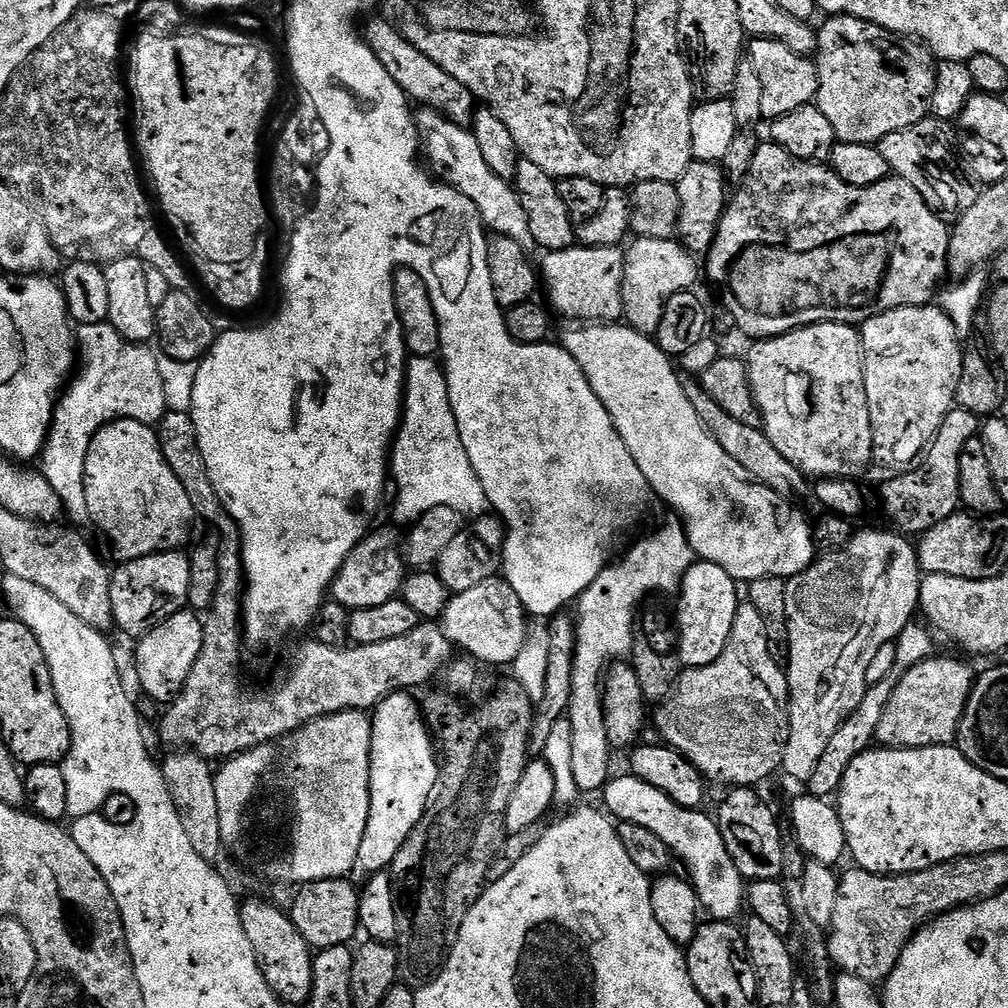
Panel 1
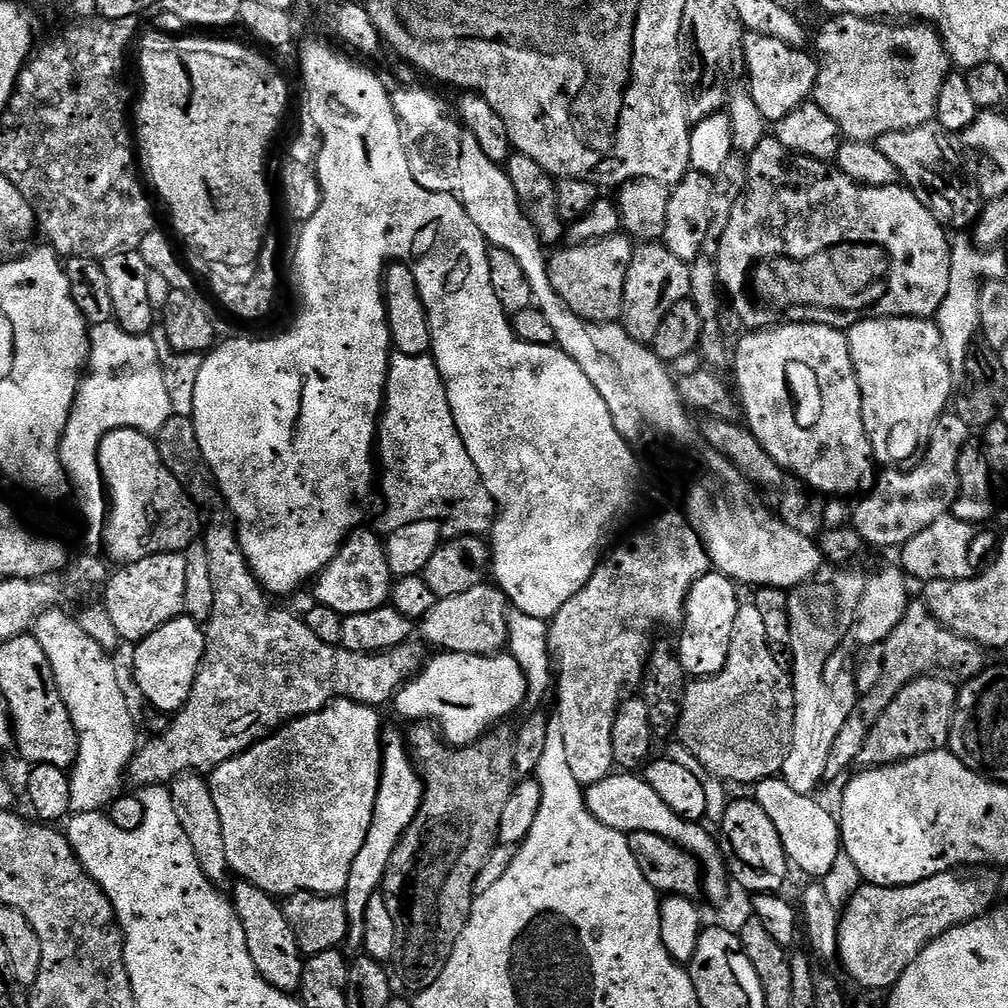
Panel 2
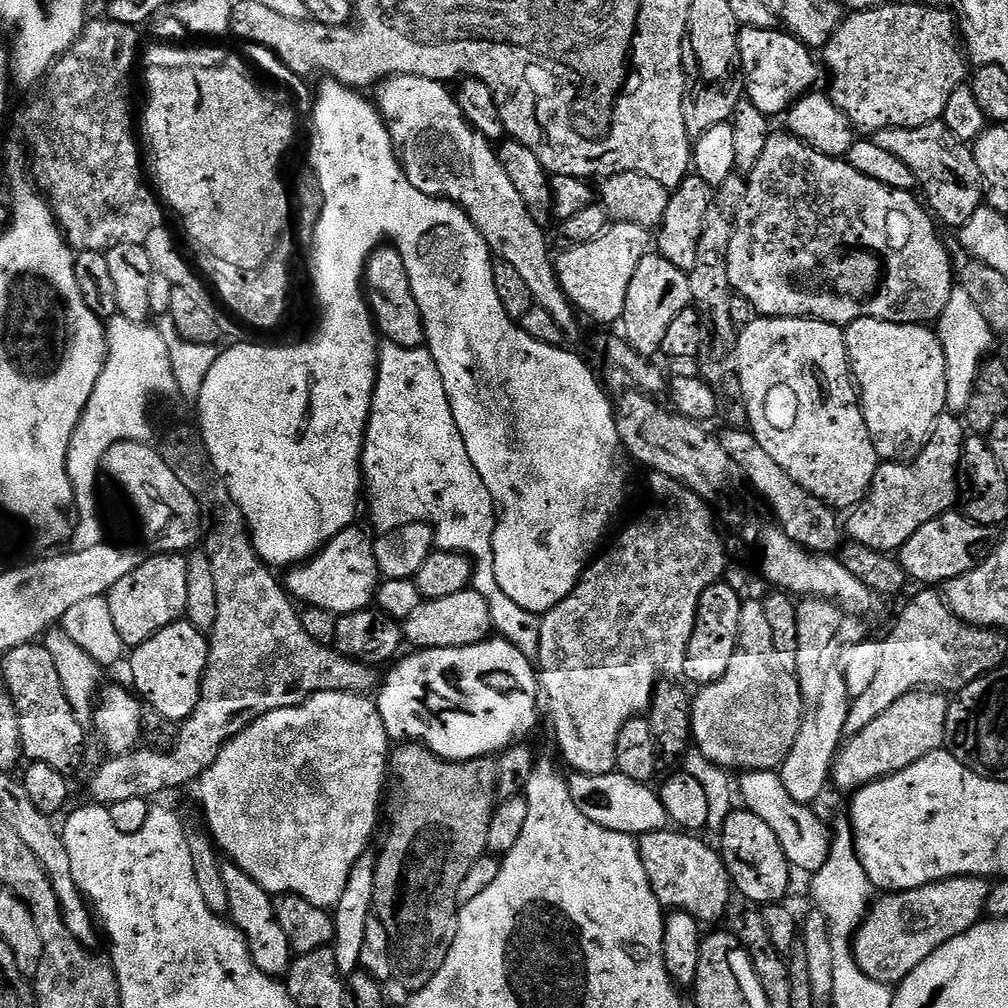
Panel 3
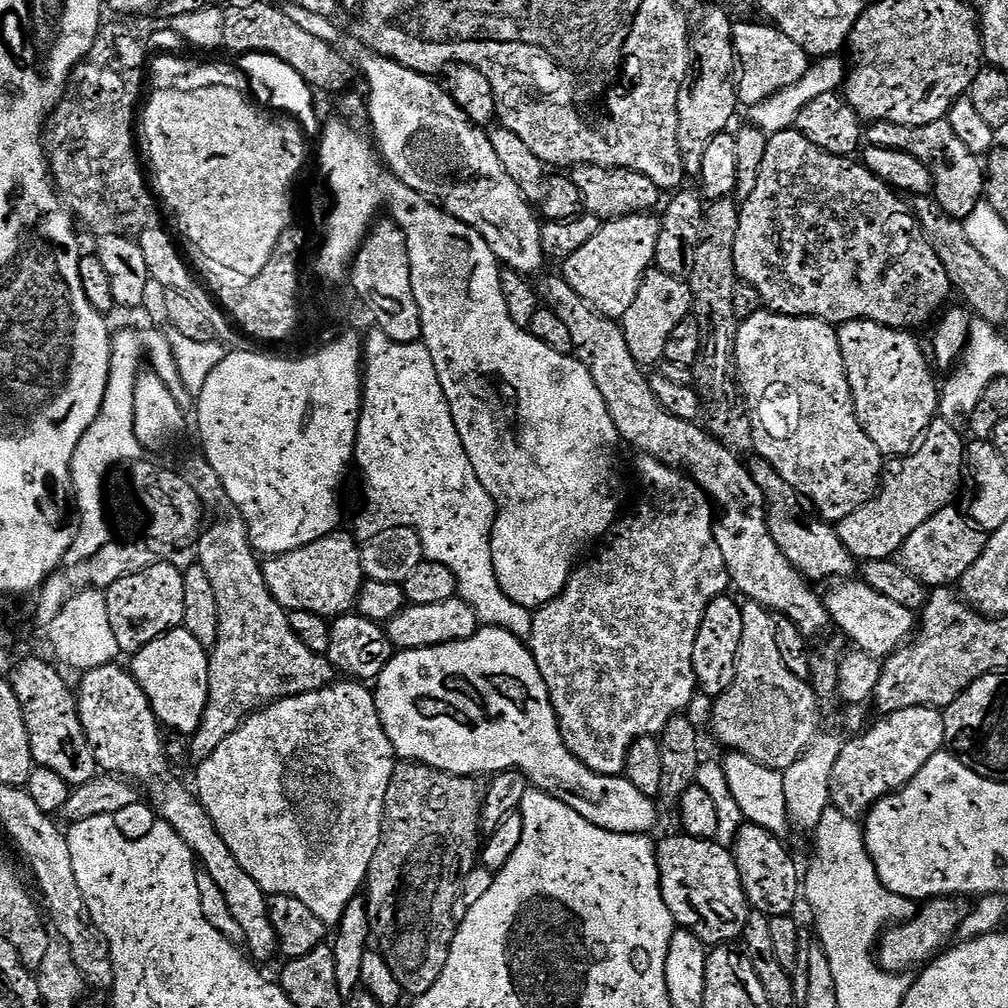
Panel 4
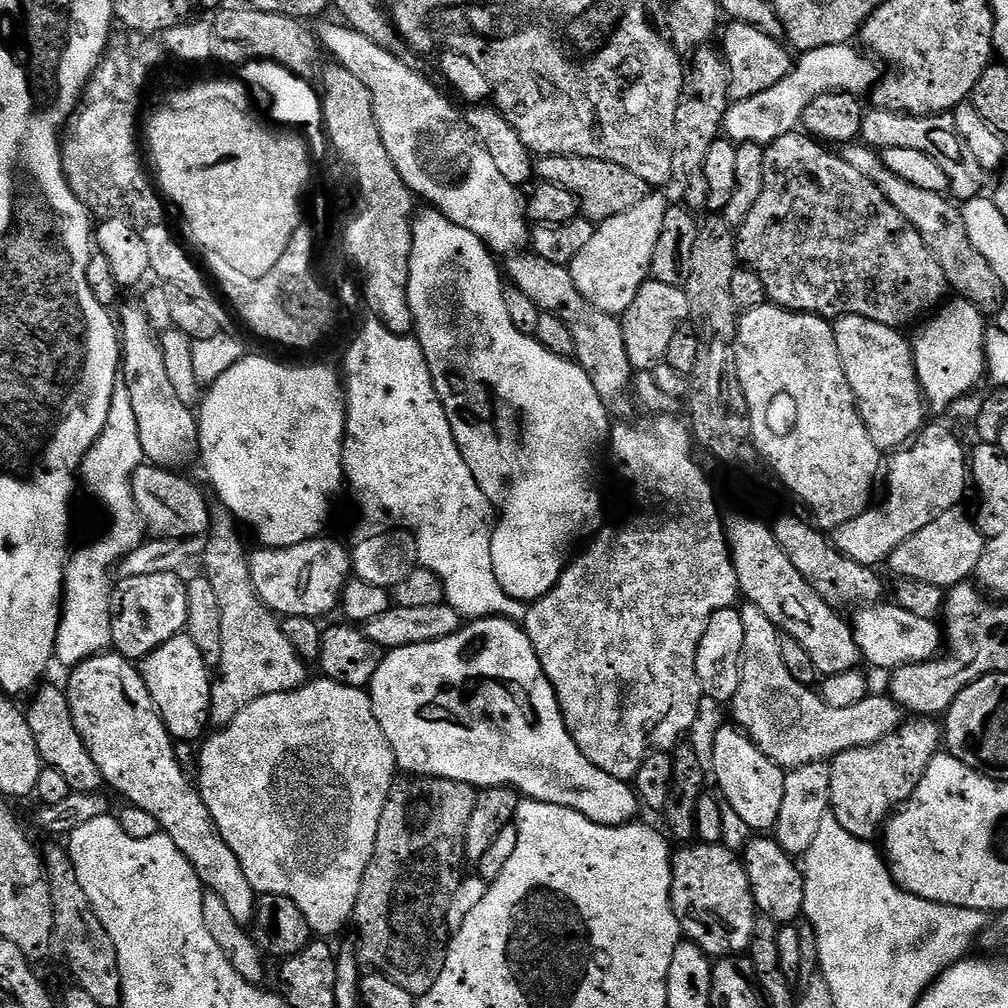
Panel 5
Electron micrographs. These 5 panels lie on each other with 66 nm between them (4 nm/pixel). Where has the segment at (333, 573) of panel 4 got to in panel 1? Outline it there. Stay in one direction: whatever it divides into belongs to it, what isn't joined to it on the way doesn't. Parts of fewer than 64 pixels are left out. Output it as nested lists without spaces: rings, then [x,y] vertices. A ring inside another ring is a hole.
[[[391,527],[378,528],[369,531],[363,542],[354,546],[342,570],[336,575],[336,581],[332,583],[331,599],[336,600],[346,609],[382,606],[382,602],[390,602],[401,595],[406,575],[406,561],[401,541],[396,541]]]

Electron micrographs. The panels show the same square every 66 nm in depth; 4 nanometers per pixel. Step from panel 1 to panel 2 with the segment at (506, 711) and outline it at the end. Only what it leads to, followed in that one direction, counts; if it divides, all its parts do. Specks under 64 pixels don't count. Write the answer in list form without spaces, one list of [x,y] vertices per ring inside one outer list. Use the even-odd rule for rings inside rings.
[[[431,727],[417,728],[420,728],[417,732],[407,733],[406,740],[413,761],[418,762],[422,769],[424,801],[390,858],[390,866],[382,883],[382,895],[396,927],[394,965],[400,971],[401,982],[413,988],[413,993],[419,994],[434,983],[438,974],[442,974],[454,950],[454,942],[458,942],[466,926],[474,899],[475,880],[498,845],[502,810],[506,810],[506,802],[510,802],[510,794],[518,783],[518,777],[514,766],[514,736],[511,731],[492,730],[473,744],[449,746],[442,742]]]

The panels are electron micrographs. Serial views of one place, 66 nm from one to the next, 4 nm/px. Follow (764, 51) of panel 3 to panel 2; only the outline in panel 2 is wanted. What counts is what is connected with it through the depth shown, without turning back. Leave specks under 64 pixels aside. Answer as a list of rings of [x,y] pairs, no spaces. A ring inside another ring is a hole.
[[[748,32],[744,37],[744,67],[746,88],[751,92],[762,118],[775,122],[786,118],[790,110],[809,103],[816,90],[818,60],[815,55],[799,48],[793,48],[778,37]]]

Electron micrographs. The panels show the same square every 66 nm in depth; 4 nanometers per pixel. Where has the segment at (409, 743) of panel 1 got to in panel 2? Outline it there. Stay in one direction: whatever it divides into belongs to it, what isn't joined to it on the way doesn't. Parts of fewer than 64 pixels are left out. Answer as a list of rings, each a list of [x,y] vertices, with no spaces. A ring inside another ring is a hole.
[[[385,731],[382,736],[380,785],[374,806],[374,818],[370,822],[370,834],[366,834],[366,842],[362,842],[362,850],[358,850],[358,858],[354,858],[354,866],[350,866],[350,878],[342,893],[348,915],[347,947],[359,949],[363,945],[366,906],[370,906],[370,898],[374,898],[381,891],[384,875],[390,866],[390,858],[414,822],[423,801],[424,782],[410,755],[405,733]]]

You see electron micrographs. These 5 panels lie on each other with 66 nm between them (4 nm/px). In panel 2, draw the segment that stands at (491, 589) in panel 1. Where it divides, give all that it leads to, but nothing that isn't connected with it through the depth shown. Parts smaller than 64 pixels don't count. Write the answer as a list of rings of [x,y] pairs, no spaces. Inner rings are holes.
[[[485,582],[474,586],[474,590],[466,590],[466,594],[454,594],[454,598],[445,600],[437,599],[434,610],[430,610],[430,614],[419,621],[418,632],[436,650],[479,656],[497,655],[508,643],[506,597],[499,587]]]

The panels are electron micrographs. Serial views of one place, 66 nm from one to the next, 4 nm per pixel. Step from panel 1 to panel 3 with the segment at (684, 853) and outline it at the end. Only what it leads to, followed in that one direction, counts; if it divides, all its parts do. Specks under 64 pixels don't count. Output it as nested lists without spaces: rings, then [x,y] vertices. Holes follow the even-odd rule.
[[[607,772],[601,776],[573,775],[568,780],[568,789],[574,798],[574,806],[598,826],[639,838],[644,832],[657,832],[669,823],[666,810],[659,795],[649,785],[639,784],[620,772]]]

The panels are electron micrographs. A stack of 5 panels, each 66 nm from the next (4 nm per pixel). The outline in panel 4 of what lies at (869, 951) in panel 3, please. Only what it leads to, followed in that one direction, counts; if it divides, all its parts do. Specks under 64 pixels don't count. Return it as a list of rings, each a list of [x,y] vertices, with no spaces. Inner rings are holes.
[[[937,898],[927,901],[921,908],[924,908],[921,912],[919,909],[899,926],[889,927],[880,937],[874,955],[885,972],[908,974],[911,973],[911,968],[919,969],[927,965],[937,953],[949,947],[948,939],[959,933],[962,922],[970,911],[970,904],[964,898]]]

